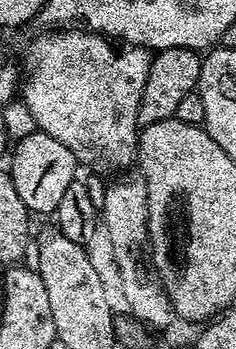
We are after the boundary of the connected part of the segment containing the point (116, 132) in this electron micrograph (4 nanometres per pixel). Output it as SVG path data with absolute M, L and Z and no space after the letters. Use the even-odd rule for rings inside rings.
M56 27L40 32L44 33L38 34L24 53L24 69L22 65L22 100L30 115L34 115L37 130L66 143L77 162L89 165L89 170L97 174L127 170L138 157L138 103L142 87L146 87L146 75L150 75L153 54L141 45L117 47L104 34L83 27Z

